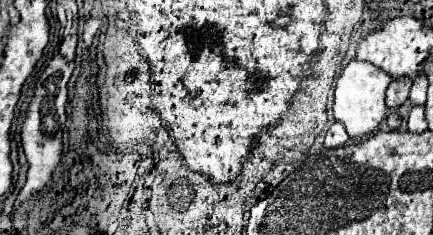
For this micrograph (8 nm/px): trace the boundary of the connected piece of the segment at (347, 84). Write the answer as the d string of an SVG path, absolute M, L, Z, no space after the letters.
M352 59L344 69L336 85L334 93L334 117L336 121L344 123L348 135L352 139L362 139L368 133L372 133L380 121L386 117L386 103L384 103L384 93L390 85L390 75L370 63L362 63Z

